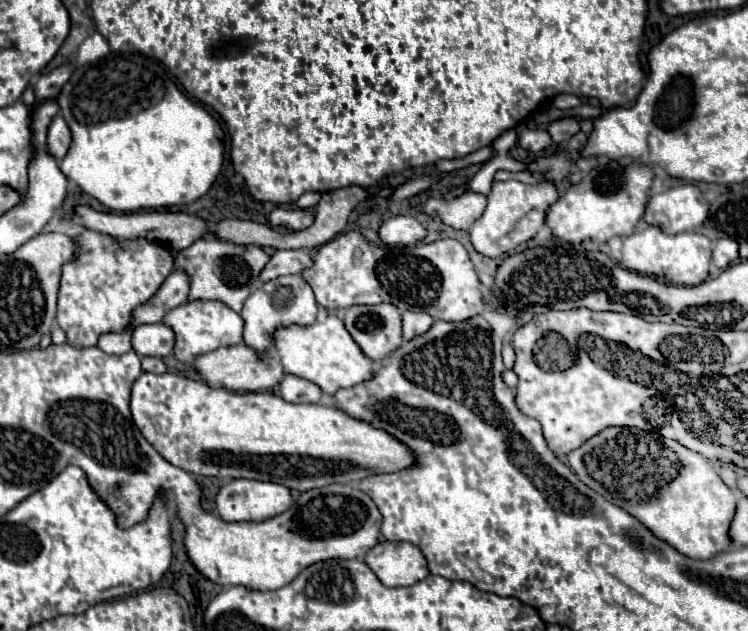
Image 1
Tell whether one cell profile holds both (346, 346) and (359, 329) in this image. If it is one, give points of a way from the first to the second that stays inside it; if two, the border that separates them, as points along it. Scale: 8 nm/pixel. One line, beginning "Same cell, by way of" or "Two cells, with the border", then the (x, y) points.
Two cells, with the border (342, 316), (344, 325), (354, 338), (354, 341), (362, 348), (366, 357), (373, 359), (376, 363)

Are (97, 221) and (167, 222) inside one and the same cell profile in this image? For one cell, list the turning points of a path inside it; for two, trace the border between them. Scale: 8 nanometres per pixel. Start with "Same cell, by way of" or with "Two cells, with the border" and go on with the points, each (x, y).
Same cell, by way of (132, 230)

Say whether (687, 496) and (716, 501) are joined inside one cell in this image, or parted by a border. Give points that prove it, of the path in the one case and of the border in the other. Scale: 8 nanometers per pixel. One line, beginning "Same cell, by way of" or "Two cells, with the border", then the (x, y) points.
Same cell, by way of (702, 494)

